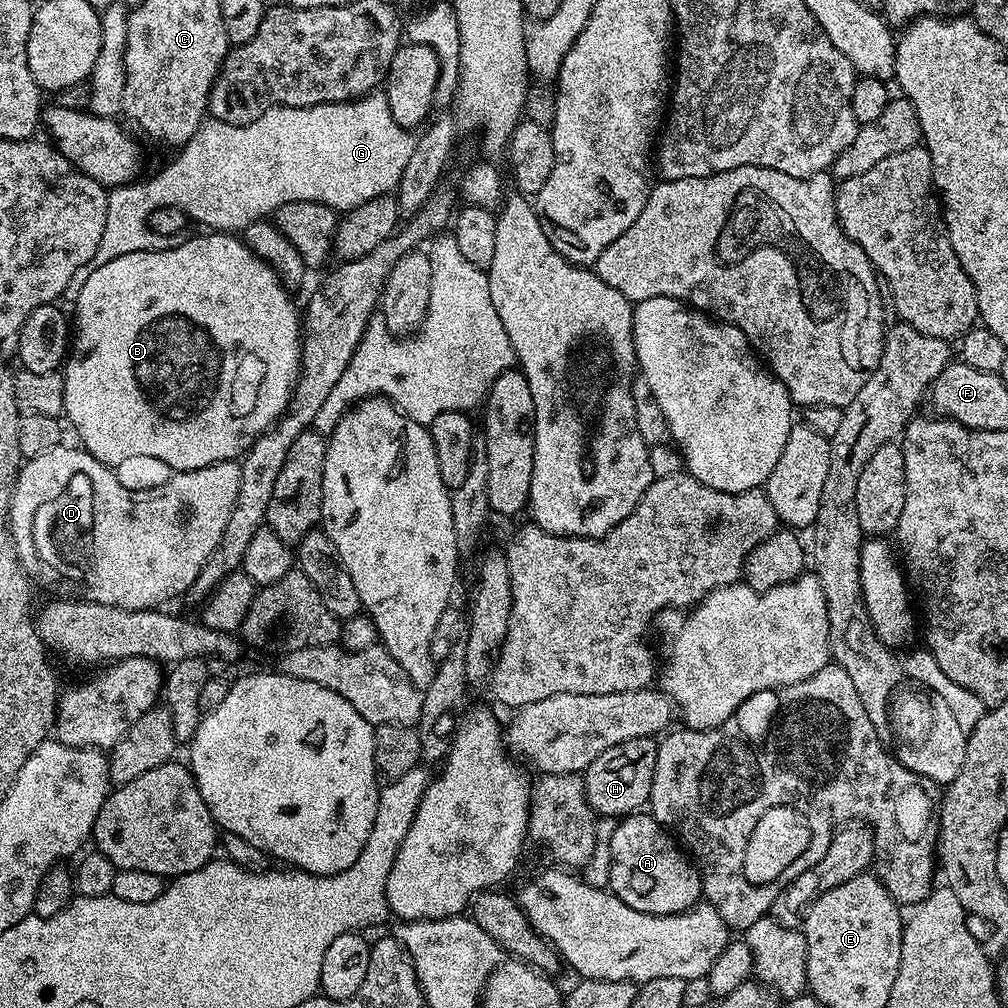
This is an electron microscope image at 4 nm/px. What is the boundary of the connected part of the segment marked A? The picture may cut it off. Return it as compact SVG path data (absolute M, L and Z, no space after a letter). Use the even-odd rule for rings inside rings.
M647 811L633 812L617 823L610 841L610 891L613 896L619 896L634 910L652 912L655 916L669 916L679 912L687 912L696 907L702 900L702 885L700 873L694 870L691 863L684 864L683 856L676 850L678 844L675 839L668 840L669 833L662 830L661 825L655 823Z

